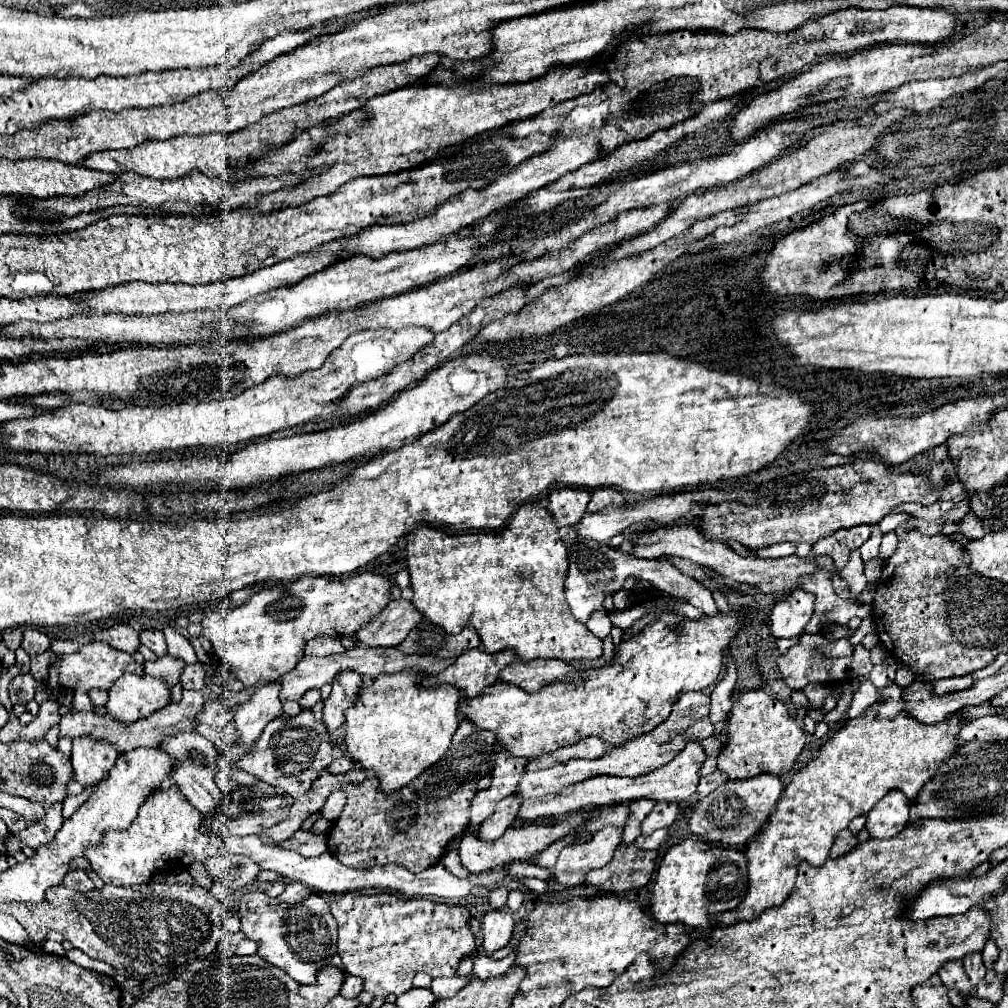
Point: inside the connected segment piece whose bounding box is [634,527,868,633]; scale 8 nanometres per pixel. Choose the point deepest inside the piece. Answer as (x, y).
(770, 576)

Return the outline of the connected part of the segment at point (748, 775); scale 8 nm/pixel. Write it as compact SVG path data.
M746 691L740 701L730 711L730 733L718 755L718 769L728 775L730 781L744 781L758 777L762 773L772 773L782 777L792 771L798 755L806 745L806 733L790 717L786 705L772 699L764 691Z

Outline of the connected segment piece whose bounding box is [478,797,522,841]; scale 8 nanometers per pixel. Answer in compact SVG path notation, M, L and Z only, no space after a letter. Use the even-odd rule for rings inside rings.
M506 797L502 799L494 813L480 825L480 839L484 841L492 841L496 837L500 837L514 821L516 821L516 815L518 815L518 809L522 805L522 799L518 797Z

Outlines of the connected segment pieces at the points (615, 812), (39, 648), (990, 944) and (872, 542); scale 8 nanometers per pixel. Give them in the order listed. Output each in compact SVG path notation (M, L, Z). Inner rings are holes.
M612 805L608 809L596 809L592 819L584 823L582 833L596 833L602 825L620 825L624 827L628 819L628 805Z
M26 627L26 629L24 629L22 647L26 649L26 653L28 653L30 657L32 657L32 655L38 655L38 653L44 653L44 651L50 647L50 637L48 637L46 633L42 633L40 629Z
M988 939L988 941L986 941L986 945L984 945L984 949L982 949L982 959L984 959L986 969L994 967L994 963L998 961L998 955L1000 955L998 947L994 945L994 941L992 941L992 939Z
M874 529L870 539L860 547L860 553L862 553L862 561L870 561L874 557L878 557L878 549L880 549L880 541L882 541L882 531L880 529Z

